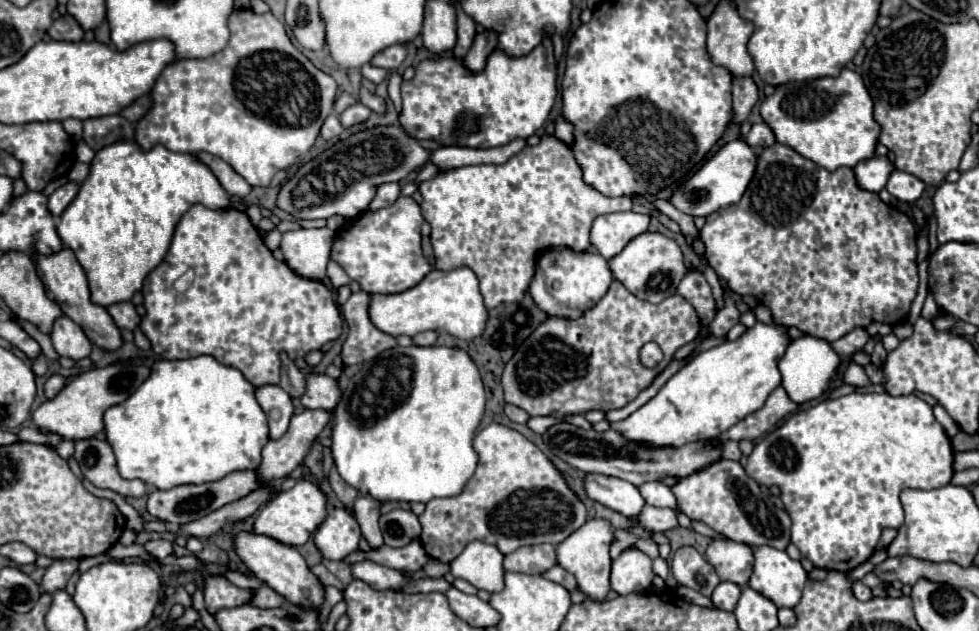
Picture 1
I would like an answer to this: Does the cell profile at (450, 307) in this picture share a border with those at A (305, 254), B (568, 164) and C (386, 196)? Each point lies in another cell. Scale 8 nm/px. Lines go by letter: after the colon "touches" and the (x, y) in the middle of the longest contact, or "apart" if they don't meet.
A: apart
B: touches (474, 274)
C: apart

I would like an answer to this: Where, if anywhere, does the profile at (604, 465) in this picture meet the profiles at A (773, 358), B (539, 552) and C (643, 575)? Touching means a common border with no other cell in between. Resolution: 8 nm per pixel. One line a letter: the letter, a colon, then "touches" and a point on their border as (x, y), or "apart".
A: touches (659, 447)
B: apart
C: apart

